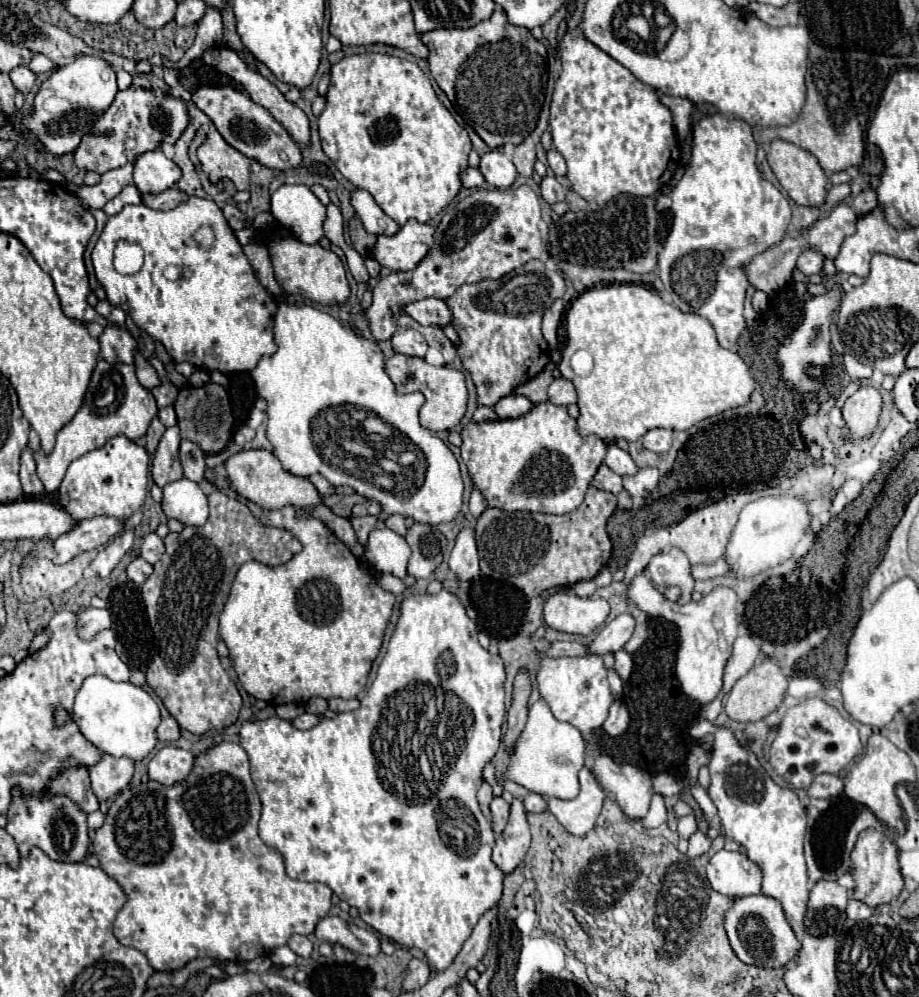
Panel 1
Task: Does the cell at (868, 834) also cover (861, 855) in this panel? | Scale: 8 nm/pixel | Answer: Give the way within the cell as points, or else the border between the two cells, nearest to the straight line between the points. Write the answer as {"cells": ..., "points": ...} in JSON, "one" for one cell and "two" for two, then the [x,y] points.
{"cells":"one","points":[[861,854]]}

